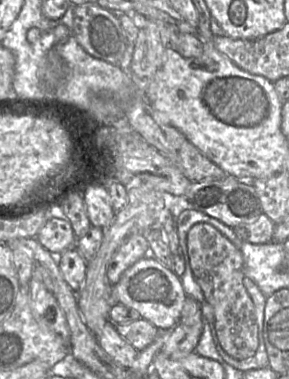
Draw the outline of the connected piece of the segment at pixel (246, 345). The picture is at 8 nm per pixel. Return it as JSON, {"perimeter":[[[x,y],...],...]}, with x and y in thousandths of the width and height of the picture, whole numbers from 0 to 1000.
{"perimeter":[[[682,588],[647,617],[654,702],[702,784],[740,823],[747,910],[796,942],[837,953],[882,937],[896,913],[875,794],[844,749],[841,675],[761,609],[720,588]]]}

